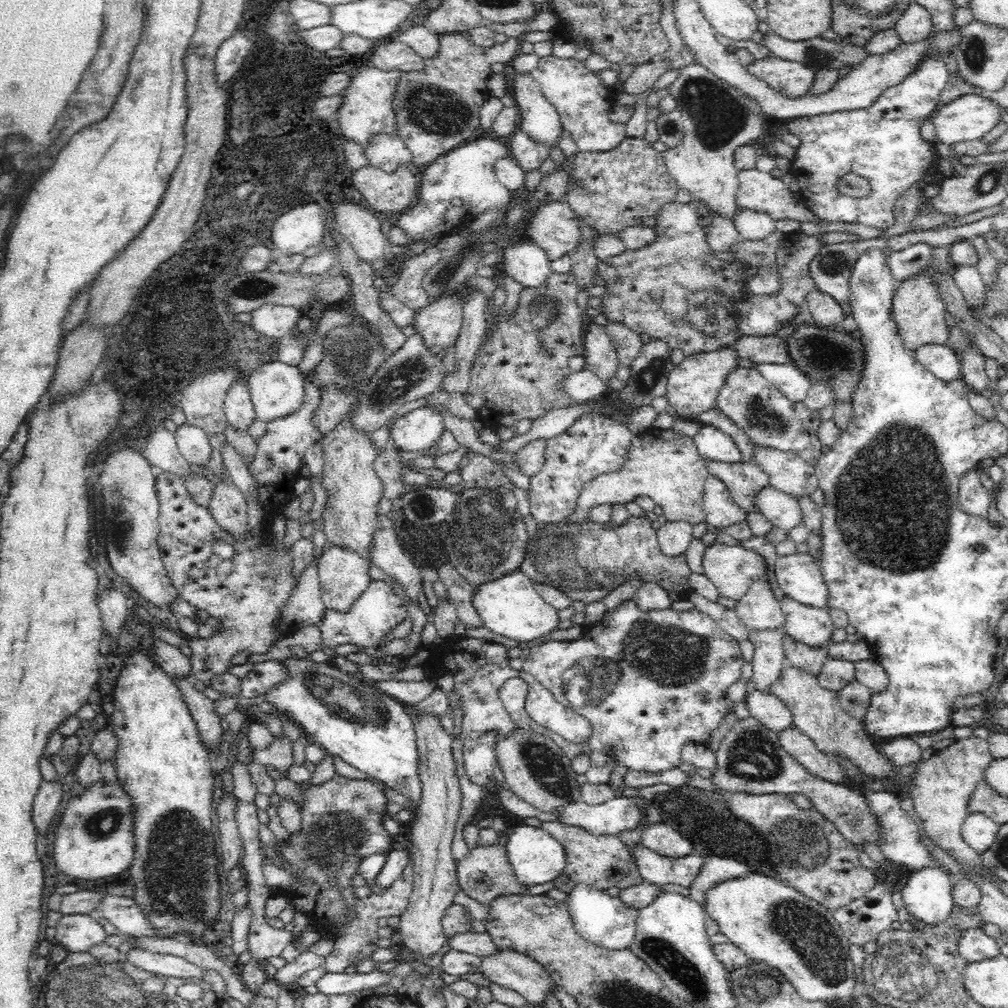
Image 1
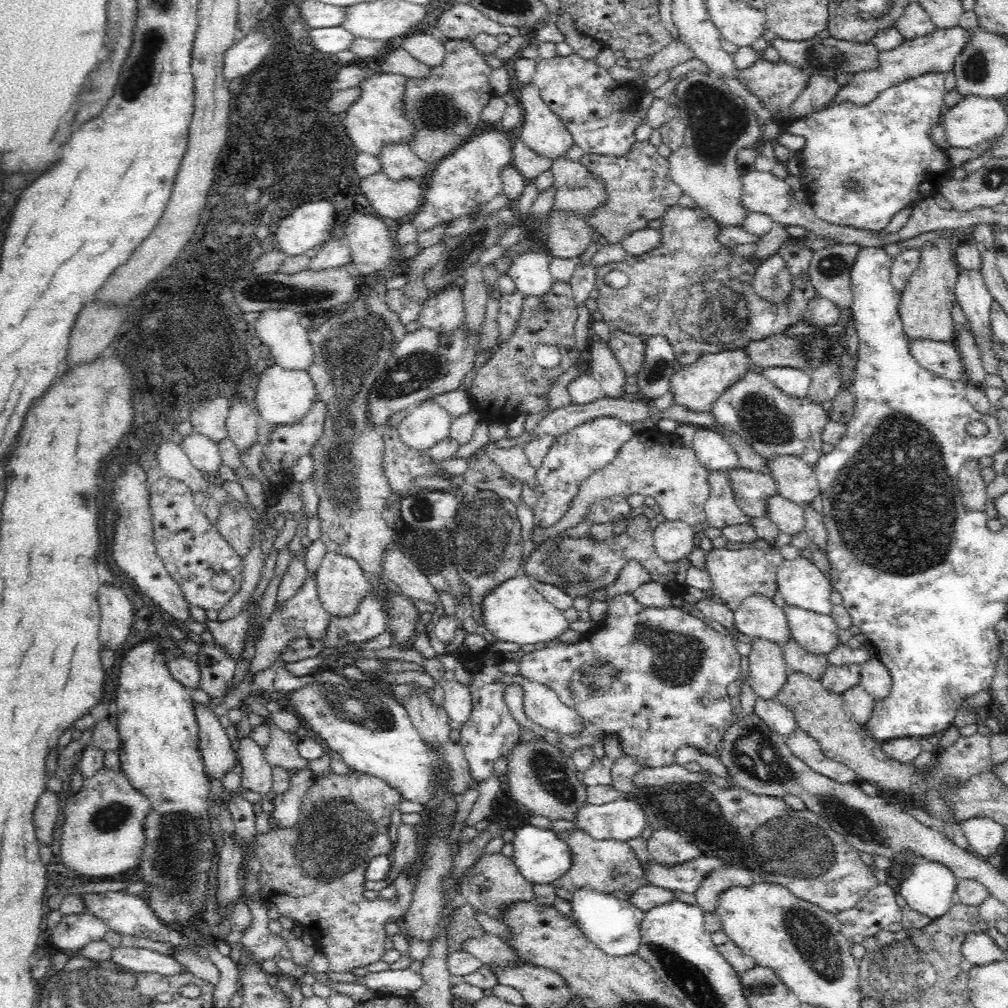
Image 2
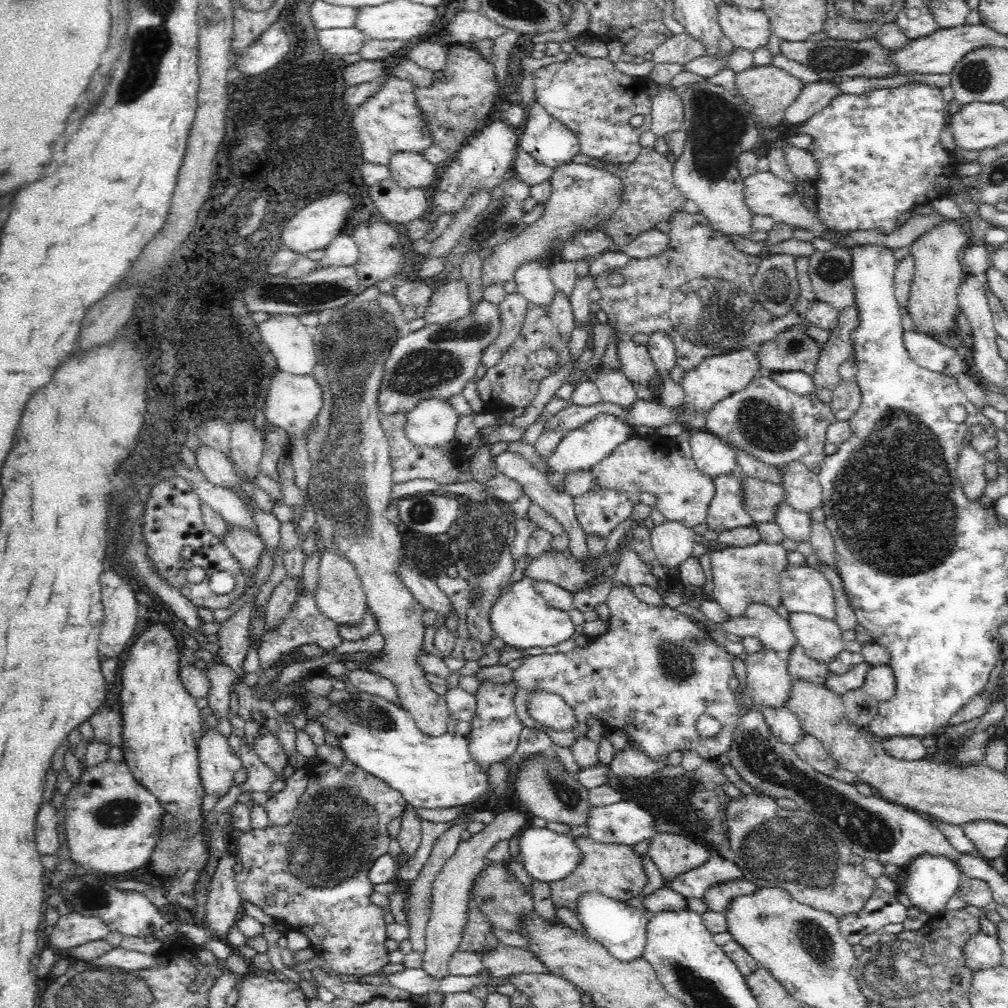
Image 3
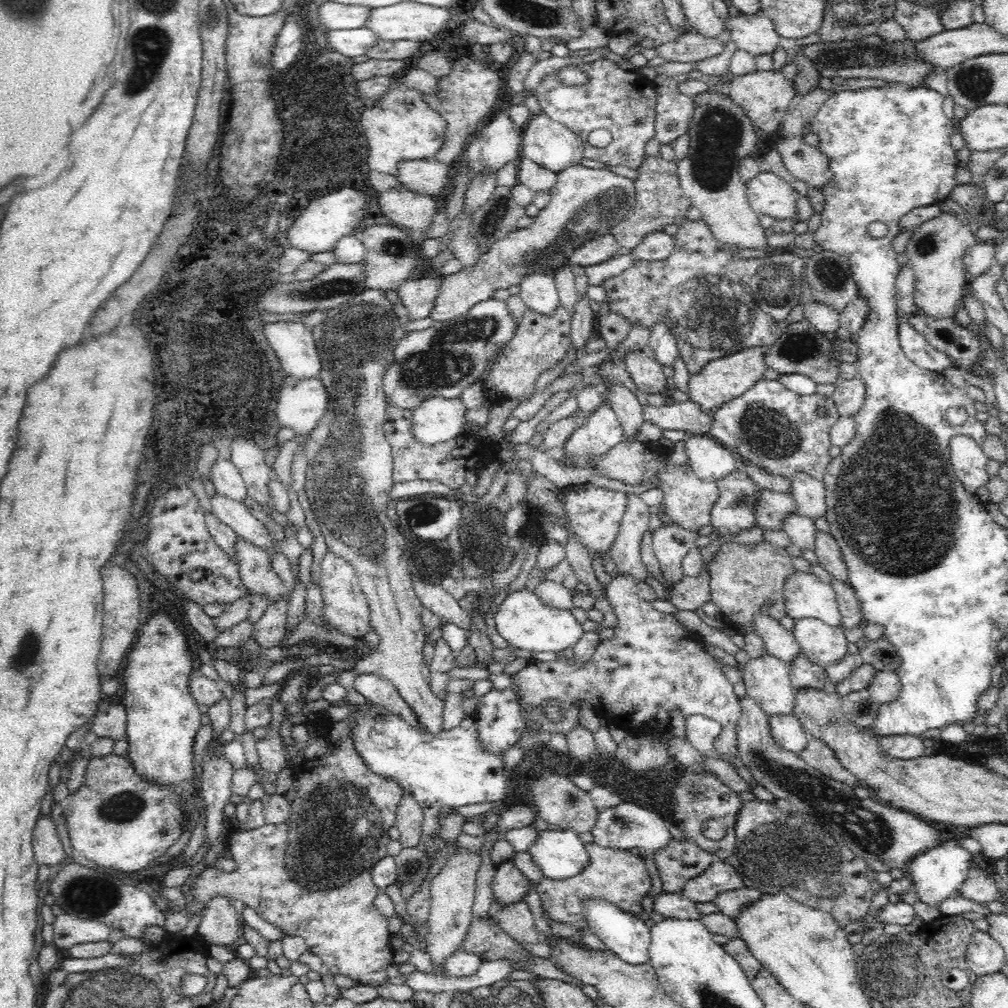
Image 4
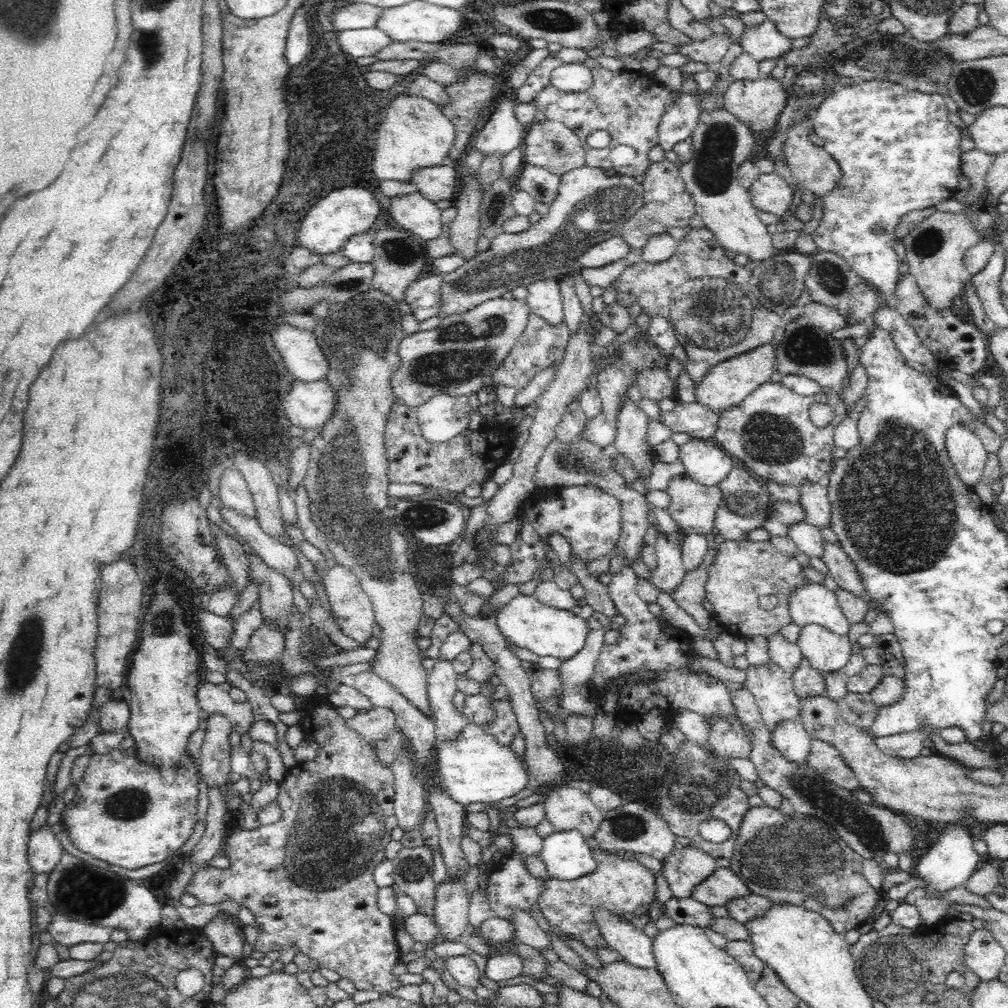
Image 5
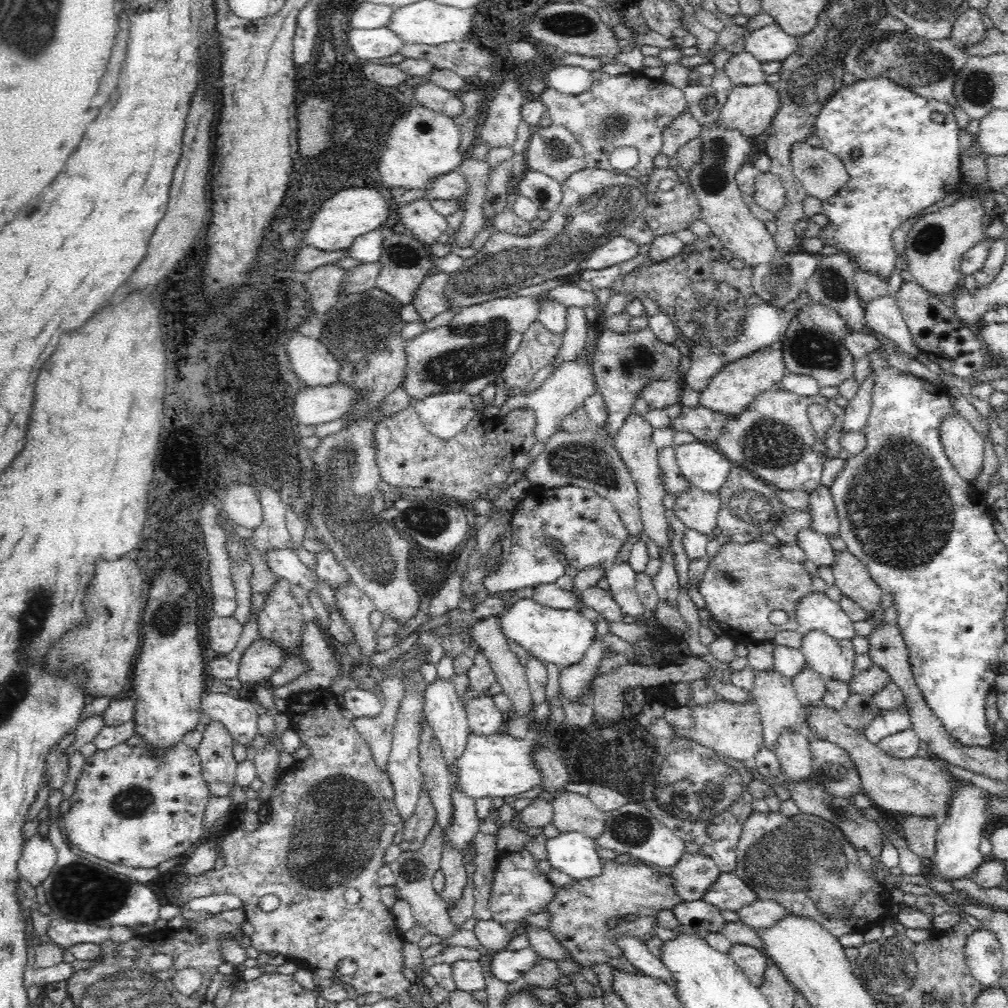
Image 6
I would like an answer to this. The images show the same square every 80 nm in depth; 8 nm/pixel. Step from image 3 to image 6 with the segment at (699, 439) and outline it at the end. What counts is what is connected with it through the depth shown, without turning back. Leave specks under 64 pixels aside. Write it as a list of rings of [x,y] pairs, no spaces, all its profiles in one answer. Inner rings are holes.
[[[696,441],[674,448],[682,476],[697,490],[716,493],[733,468],[711,444]]]

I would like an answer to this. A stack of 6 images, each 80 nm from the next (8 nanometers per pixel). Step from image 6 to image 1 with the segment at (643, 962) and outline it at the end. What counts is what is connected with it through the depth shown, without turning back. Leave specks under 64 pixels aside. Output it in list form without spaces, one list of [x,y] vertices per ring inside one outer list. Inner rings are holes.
[[[588,884],[574,886],[567,895],[567,908],[573,919],[574,929],[585,940],[613,952],[630,948],[636,934],[638,911],[626,907],[620,899],[607,892],[595,890]]]

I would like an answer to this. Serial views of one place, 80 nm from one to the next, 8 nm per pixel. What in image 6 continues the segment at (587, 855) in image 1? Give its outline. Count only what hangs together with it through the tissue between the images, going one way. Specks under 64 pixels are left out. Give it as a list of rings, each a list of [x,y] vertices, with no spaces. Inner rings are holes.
[[[624,858],[604,860],[604,871],[602,876],[596,876],[585,880],[574,881],[570,886],[556,889],[553,904],[546,910],[552,915],[548,930],[560,942],[560,945],[569,951],[573,958],[578,958],[578,963],[584,967],[592,964],[601,965],[602,962],[608,962],[610,958],[620,956],[625,952],[621,948],[619,941],[621,937],[632,937],[639,940],[644,945],[648,944],[654,932],[654,922],[658,916],[660,908],[670,908],[672,904],[682,904],[682,898],[678,896],[677,880],[674,877],[658,876],[654,874],[648,865],[643,863],[631,863]],[[616,918],[620,924],[614,928],[608,928],[608,920]]]

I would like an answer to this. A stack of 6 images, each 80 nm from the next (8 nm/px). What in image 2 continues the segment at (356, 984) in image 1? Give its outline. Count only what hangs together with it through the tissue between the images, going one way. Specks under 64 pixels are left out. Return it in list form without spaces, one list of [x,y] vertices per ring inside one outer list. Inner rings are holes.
[[[410,968],[406,970],[386,970],[373,972],[360,977],[358,984],[365,984],[370,990],[386,990],[387,992],[409,990],[412,994],[423,985],[421,973],[416,973]]]

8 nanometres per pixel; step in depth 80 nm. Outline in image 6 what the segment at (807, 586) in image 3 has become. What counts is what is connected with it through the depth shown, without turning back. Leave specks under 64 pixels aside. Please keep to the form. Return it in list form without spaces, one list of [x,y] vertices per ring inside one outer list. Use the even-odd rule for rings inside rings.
[[[814,591],[804,596],[797,604],[796,615],[802,636],[810,631],[822,631],[836,640],[855,637],[853,621],[826,593]]]

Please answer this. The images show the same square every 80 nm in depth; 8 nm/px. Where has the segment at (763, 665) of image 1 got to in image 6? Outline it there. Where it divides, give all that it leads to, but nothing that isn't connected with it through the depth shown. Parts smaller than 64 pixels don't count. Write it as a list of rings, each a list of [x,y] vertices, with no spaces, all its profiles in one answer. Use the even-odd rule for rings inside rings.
[[[772,668],[754,673],[754,684],[750,690],[758,707],[763,726],[763,742],[767,750],[776,751],[778,737],[786,731],[802,731],[809,729],[807,723],[805,706],[799,701],[796,691],[793,688],[793,680],[782,676],[780,672]]]

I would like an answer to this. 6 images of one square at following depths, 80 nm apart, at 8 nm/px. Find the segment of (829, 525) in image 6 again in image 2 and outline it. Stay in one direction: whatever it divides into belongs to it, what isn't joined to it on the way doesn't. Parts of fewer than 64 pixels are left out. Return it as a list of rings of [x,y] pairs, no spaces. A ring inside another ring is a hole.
[[[796,456],[777,457],[773,461],[766,460],[766,463],[772,471],[771,478],[776,481],[777,493],[798,504],[798,506],[803,508],[804,505],[810,505],[812,500],[821,493],[820,484],[813,468],[807,466],[806,462],[803,462],[800,458]]]

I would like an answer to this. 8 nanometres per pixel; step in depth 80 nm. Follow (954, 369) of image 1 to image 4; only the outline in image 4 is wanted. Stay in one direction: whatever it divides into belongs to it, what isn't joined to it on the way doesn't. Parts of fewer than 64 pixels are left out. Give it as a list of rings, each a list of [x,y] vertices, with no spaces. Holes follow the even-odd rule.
[[[898,322],[898,340],[902,351],[921,369],[941,373],[946,368],[956,367],[954,360],[946,353],[936,349],[934,343],[928,342],[910,323]]]

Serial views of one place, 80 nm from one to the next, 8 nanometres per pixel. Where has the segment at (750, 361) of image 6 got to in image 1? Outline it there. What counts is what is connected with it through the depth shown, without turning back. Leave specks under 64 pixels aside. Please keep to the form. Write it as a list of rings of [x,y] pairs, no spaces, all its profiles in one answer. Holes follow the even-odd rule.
[[[722,347],[717,351],[701,352],[698,355],[685,358],[680,364],[675,365],[667,378],[665,397],[674,413],[679,418],[691,420],[696,416],[707,412],[717,402],[721,386],[725,383],[730,371],[738,368],[737,352],[732,347]]]

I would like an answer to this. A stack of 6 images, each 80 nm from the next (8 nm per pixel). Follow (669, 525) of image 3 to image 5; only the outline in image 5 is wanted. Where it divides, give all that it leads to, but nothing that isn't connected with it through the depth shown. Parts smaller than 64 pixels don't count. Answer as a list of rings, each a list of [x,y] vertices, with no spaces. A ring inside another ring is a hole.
[[[678,531],[672,534],[657,534],[657,566],[652,570],[651,582],[670,596],[687,571],[682,560],[683,543],[686,538],[685,533],[681,534]]]

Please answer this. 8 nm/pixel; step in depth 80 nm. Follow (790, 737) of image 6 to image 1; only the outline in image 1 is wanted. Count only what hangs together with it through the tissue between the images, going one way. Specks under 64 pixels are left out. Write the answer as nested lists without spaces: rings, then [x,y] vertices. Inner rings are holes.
[[[754,689],[748,691],[745,701],[749,716],[759,720],[770,731],[780,732],[793,726],[791,710],[777,696]]]

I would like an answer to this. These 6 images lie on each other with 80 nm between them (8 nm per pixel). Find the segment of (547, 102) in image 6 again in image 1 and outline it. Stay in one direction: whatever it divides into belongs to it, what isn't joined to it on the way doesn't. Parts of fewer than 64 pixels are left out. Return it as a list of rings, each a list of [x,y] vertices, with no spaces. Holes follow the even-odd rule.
[[[556,56],[540,58],[538,67],[531,72],[531,76],[540,85],[542,93],[548,102],[560,114],[563,128],[570,132],[571,137],[580,151],[606,152],[619,147],[628,138],[624,123],[612,123],[608,113],[612,111],[610,105],[616,98],[612,87],[602,85],[600,72],[584,67],[584,62],[574,59],[558,59]]]

